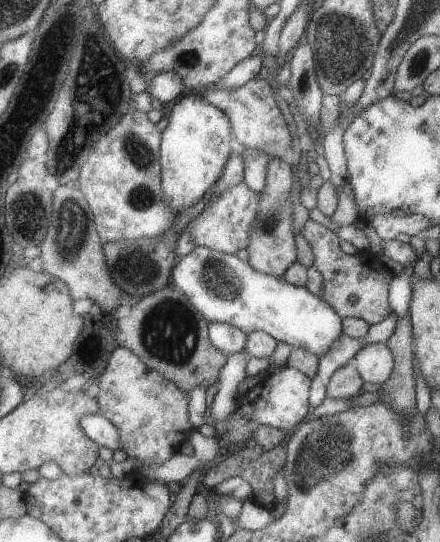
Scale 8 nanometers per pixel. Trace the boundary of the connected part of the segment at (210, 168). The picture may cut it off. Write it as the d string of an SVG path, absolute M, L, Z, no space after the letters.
M186 92L180 96L170 109L166 128L161 132L159 164L160 164L160 187L162 187L162 203L174 213L174 217L184 211L186 207L192 207L202 201L216 183L216 180L224 171L224 163L228 161L232 136L231 125L228 117L216 107L206 103L200 92Z

